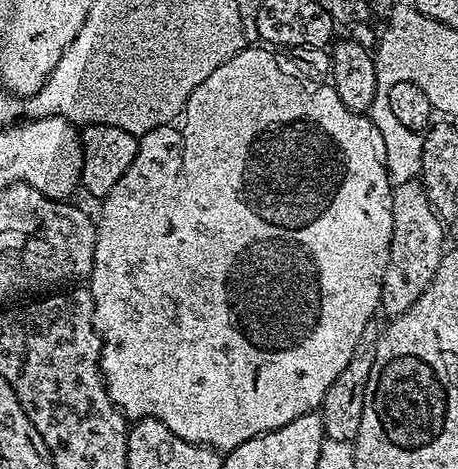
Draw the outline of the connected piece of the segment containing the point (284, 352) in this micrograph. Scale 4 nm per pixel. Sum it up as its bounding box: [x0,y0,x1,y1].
[89,47,393,451]

